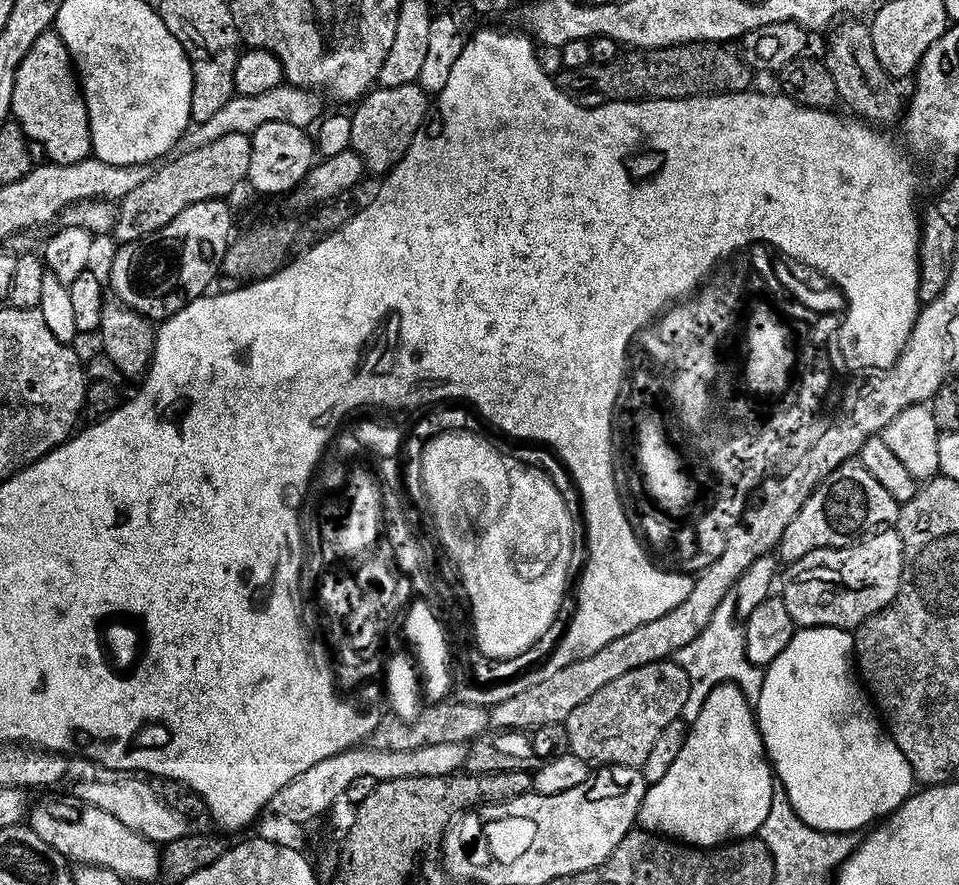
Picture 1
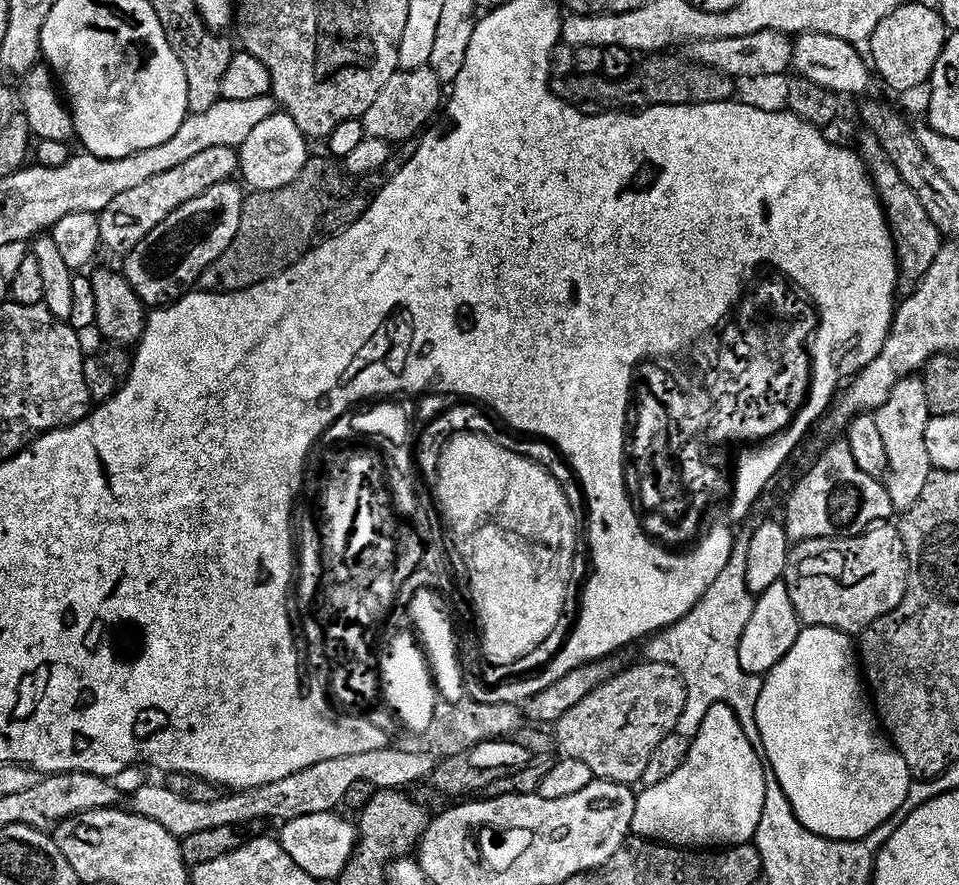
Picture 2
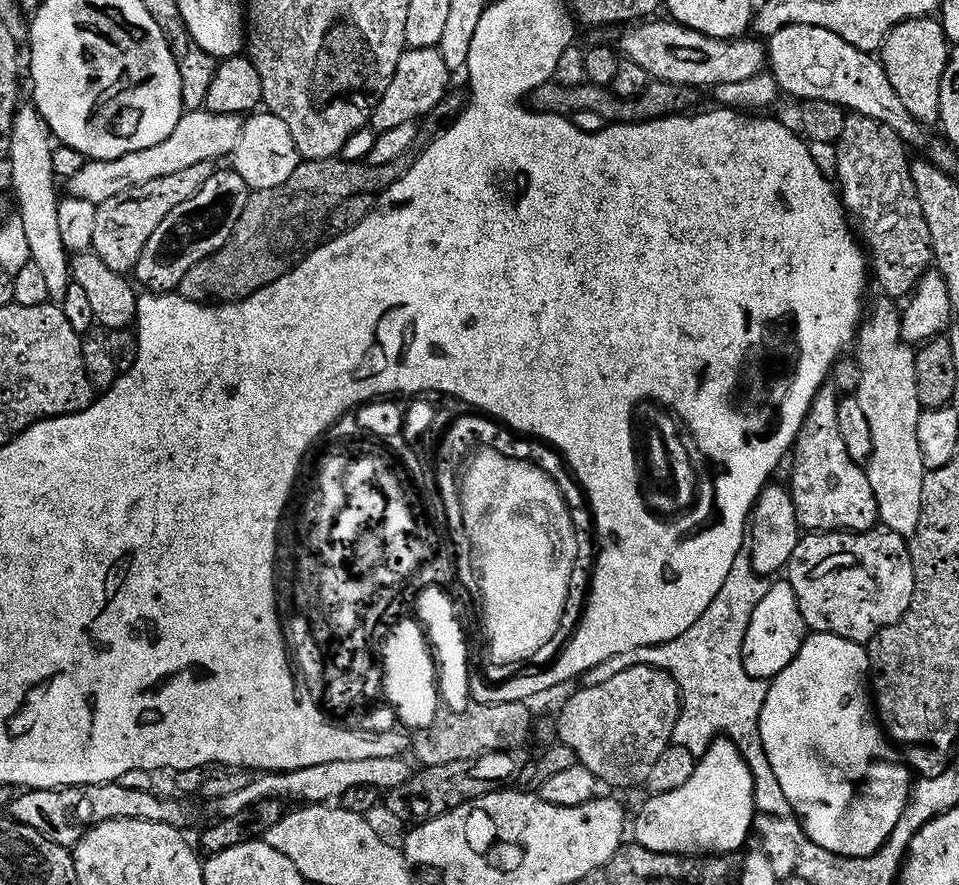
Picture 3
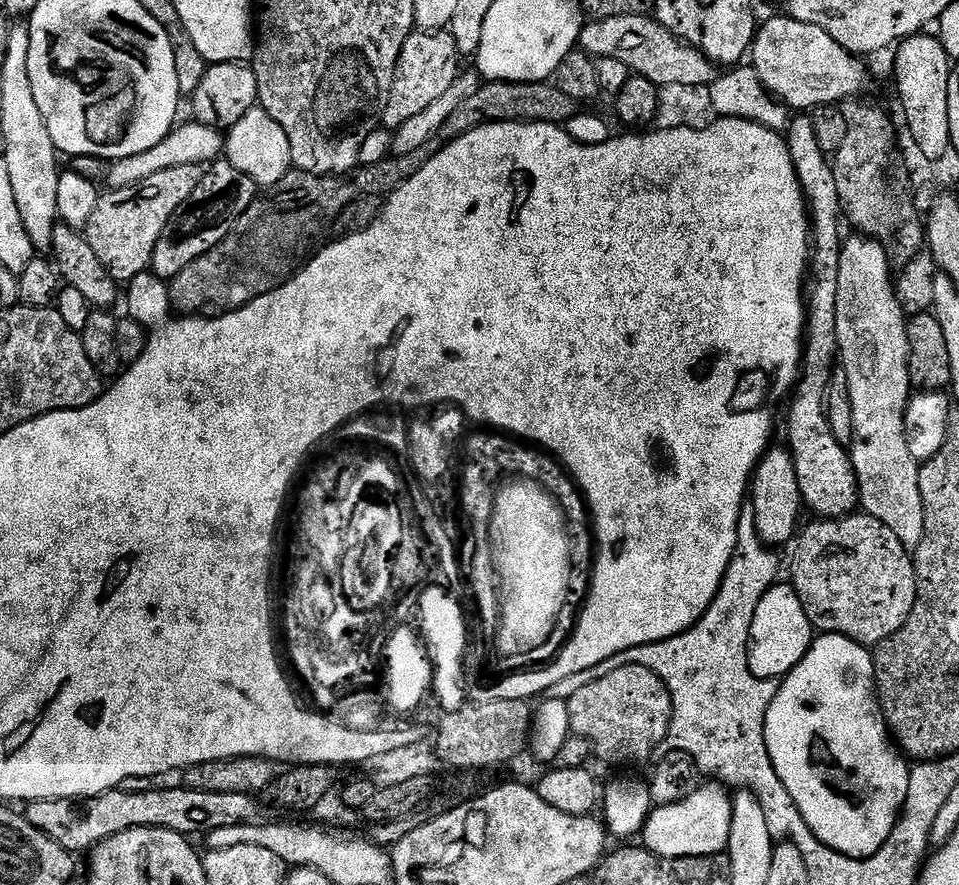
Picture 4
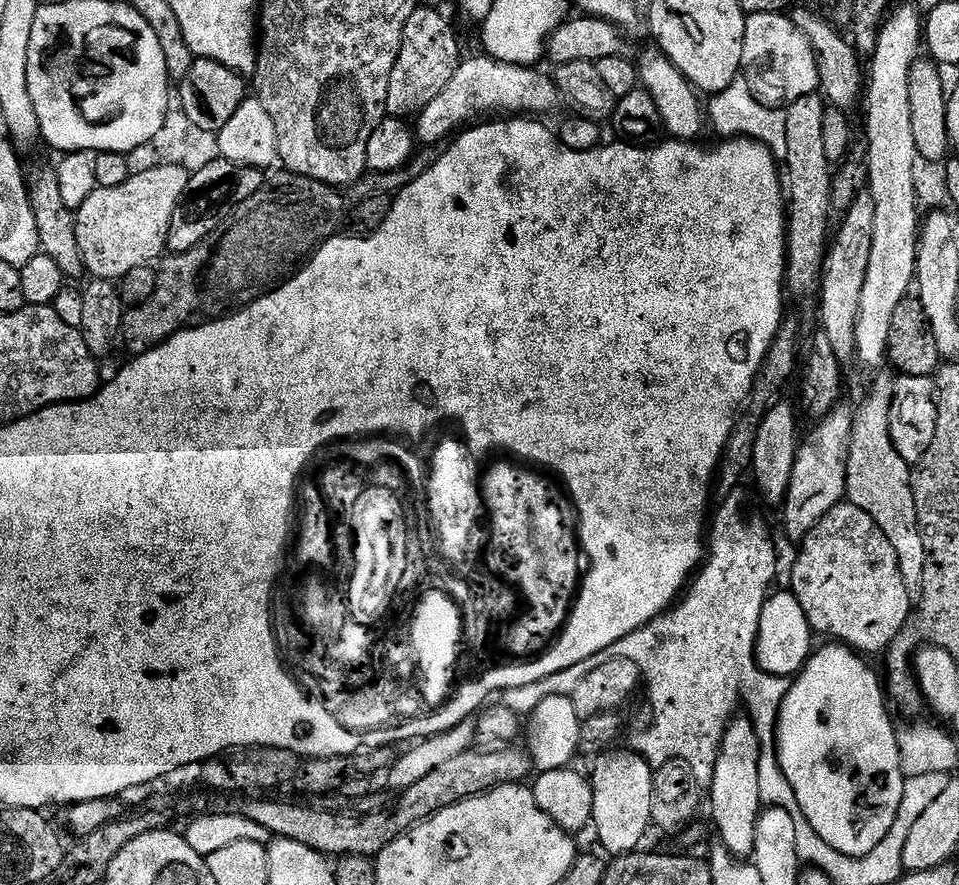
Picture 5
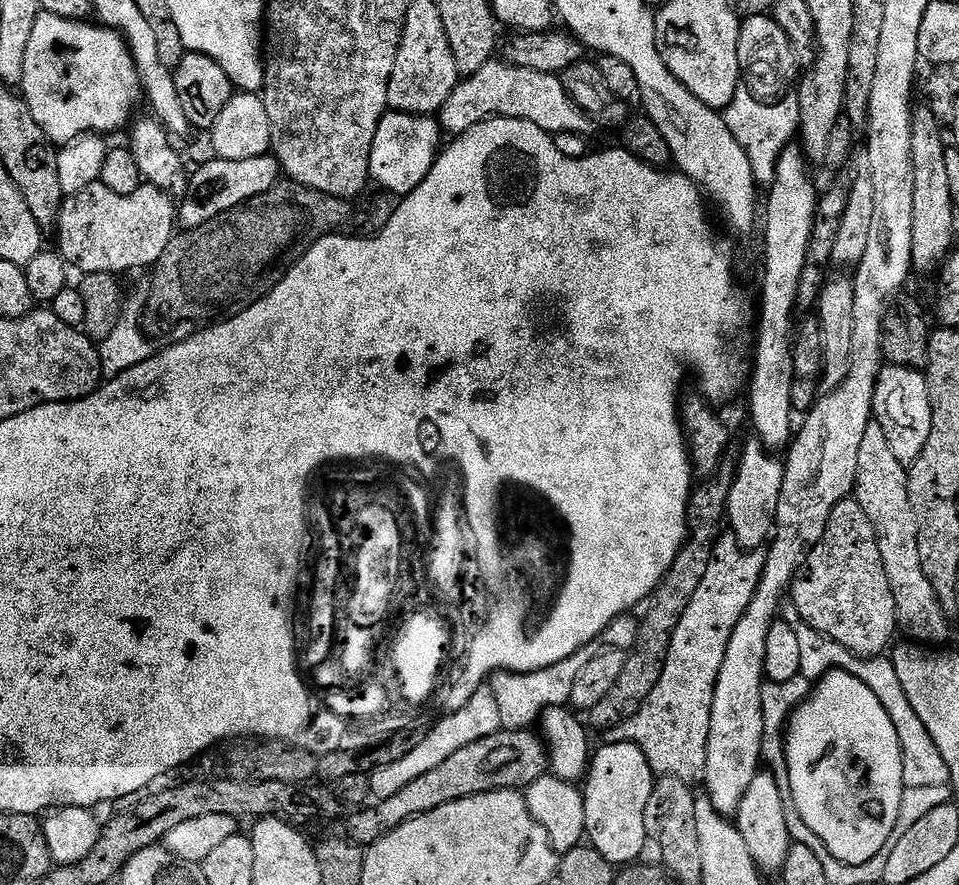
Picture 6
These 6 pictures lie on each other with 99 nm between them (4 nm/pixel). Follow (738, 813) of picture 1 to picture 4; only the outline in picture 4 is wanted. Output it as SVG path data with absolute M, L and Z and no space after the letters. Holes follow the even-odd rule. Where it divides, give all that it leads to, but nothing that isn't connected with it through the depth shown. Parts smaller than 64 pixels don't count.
M716 782L697 787L686 798L673 804L653 807L642 833L643 847L655 856L671 860L687 856L719 856L727 849L732 817L732 796Z

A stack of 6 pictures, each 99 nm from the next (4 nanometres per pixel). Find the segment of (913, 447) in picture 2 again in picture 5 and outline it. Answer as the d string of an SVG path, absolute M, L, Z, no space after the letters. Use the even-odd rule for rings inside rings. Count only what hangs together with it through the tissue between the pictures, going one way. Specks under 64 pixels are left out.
M866 190L860 192L851 208L843 215L837 234L833 235L825 261L824 280L818 301L819 327L834 345L834 354L841 362L851 361L856 355L856 323L862 302L862 286L870 264L874 236L874 200ZM880 376L873 382L868 397L860 405L855 405L852 418L852 441L848 451L846 500L847 503L866 510L866 514L870 514L870 518L874 518L874 522L878 522L878 530L882 530L882 534L886 534L886 538L890 538L890 546L894 546L894 554L898 554L898 570L902 570L902 578L906 582L908 591L916 594L919 593L922 586L922 574L926 570L926 546L914 506L913 469L904 461L902 454L898 454L898 450L894 450L894 442L890 436L890 406L893 396L893 377Z

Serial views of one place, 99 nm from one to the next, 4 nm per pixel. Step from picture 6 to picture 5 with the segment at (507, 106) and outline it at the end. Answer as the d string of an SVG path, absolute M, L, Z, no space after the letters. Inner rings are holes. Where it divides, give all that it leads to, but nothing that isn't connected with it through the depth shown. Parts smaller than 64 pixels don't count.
M487 54L479 55L469 60L468 57L461 59L458 70L454 70L454 78L450 78L450 86L446 86L446 90L442 90L442 94L438 94L438 98L434 98L434 102L430 102L430 106L423 108L415 117L414 135L421 145L432 145L439 140L449 139L457 130L480 118L475 116L483 112L536 114L532 112L552 112L556 104L561 103L555 79L549 73L547 76L539 72L539 67L507 64Z

